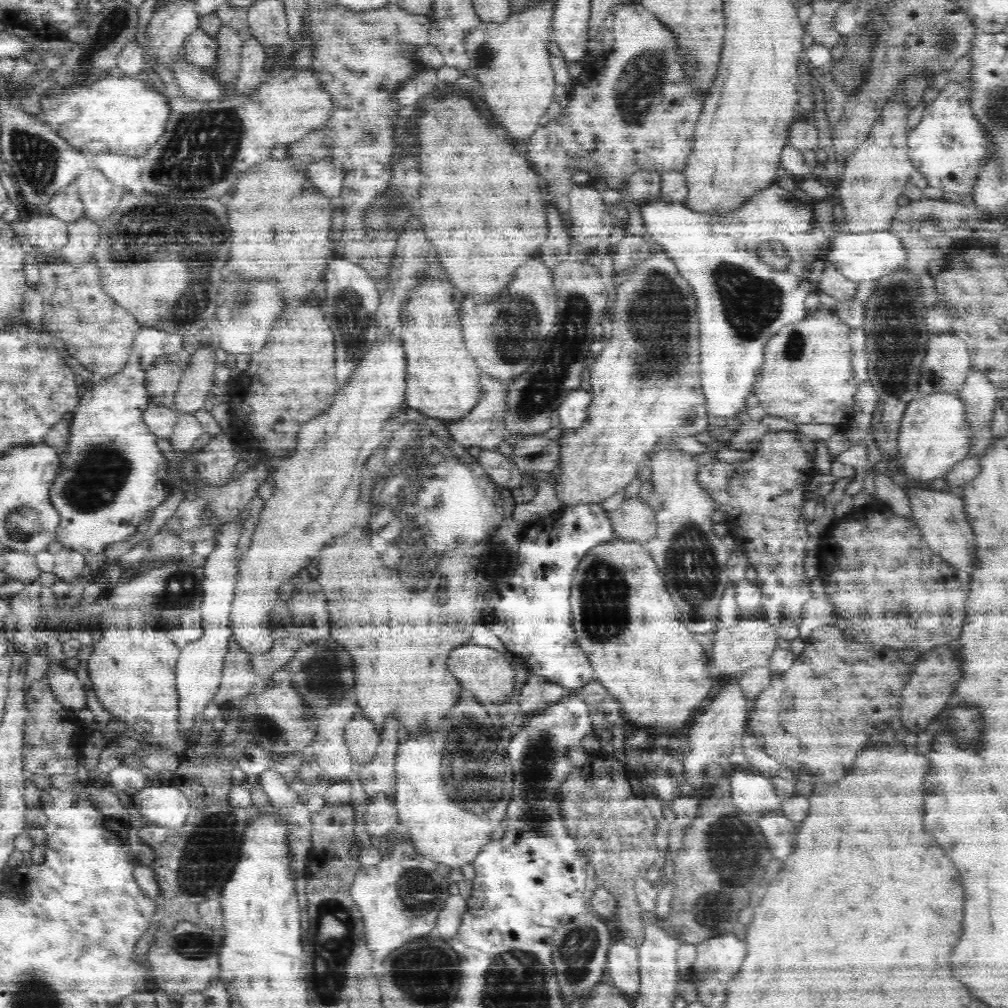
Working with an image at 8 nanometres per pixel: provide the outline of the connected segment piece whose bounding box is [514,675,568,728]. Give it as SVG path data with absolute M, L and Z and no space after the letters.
M536 675L528 678L524 686L520 690L516 690L514 694L516 706L522 716L522 726L526 728L526 724L534 716L538 716L538 714L542 714L542 711L558 704L564 696L568 696L568 694L564 694L564 688L561 686L542 680L542 678L536 678Z

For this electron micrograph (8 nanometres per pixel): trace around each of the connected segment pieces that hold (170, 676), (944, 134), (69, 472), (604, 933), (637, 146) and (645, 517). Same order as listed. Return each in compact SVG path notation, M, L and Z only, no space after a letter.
M108 628L102 630L100 641L93 645L94 650L87 662L88 672L94 680L94 688L100 696L102 704L112 710L118 718L134 728L139 739L150 744L156 743L166 749L172 756L180 757L187 749L188 739L178 731L180 724L180 691L175 678L175 668L181 654L180 648L174 644L174 638L168 630L162 628Z
M969 81L948 83L934 102L925 108L922 121L909 131L907 151L930 186L960 194L971 193L977 169L980 168L987 143L980 125L968 110Z
M156 328L140 330L126 364L116 374L101 379L90 391L80 395L73 411L69 439L59 454L59 467L48 493L60 515L54 532L64 546L90 555L102 553L108 544L124 540L134 532L136 522L140 522L147 510L158 506L169 494L164 480L165 457L156 445L157 436L150 432L143 419L143 412L149 405L144 391L144 371L162 353L180 352L185 346L184 339L184 336L163 335Z
M587 911L578 916L574 922L563 924L562 927L555 930L553 958L556 968L554 970L564 990L564 996L578 994L578 998L582 1000L586 988L605 979L607 952L612 944L611 928L591 911Z
M642 3L616 5L613 14L612 29L608 33L612 38L610 50L597 60L584 63L579 78L570 82L569 97L558 118L538 128L532 138L520 146L544 182L570 178L576 172L586 172L593 180L622 179L646 172L658 176L670 170L682 172L694 150L694 124L702 112L702 102L692 96L688 82L682 78L670 32Z
M639 497L624 500L608 515L614 539L635 542L640 546L650 542L657 533L654 511Z

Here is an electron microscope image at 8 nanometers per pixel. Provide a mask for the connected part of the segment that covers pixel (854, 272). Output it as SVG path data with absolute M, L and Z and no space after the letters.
M892 229L881 231L866 231L863 233L846 233L841 231L834 238L827 260L834 261L840 271L858 282L865 280L878 280L884 276L892 276L905 270L908 260L908 250L904 240Z

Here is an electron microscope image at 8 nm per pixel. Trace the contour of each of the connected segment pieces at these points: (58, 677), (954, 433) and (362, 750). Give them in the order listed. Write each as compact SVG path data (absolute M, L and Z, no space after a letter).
M58 667L50 674L51 687L60 703L72 709L87 707L86 687L78 672L66 667Z
M934 394L910 400L899 420L899 427L895 432L896 457L902 463L902 472L907 478L924 486L943 477L957 462L967 457L968 431L964 422L964 407L960 396Z
M354 718L343 728L345 745L350 750L354 762L366 764L376 758L380 746L380 733L376 732L374 725L366 718Z

